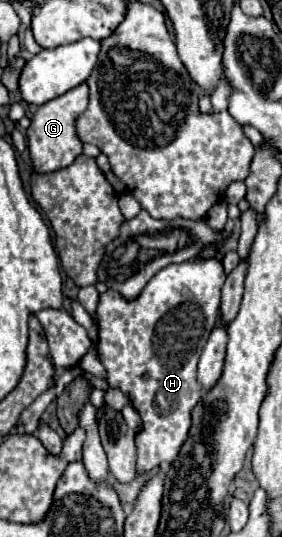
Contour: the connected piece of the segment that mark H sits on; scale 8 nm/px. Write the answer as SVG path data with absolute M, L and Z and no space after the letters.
M218 258L208 260L192 260L182 264L170 264L160 270L142 290L142 294L126 302L118 292L108 290L100 296L98 304L98 352L100 360L108 372L108 384L112 388L120 388L138 410L144 426L136 434L138 446L138 472L150 472L156 466L170 464L184 438L188 438L188 430L192 426L192 408L202 398L202 388L196 382L196 364L202 354L202 348L216 324L218 308L220 308L220 288L226 280L226 272Z

